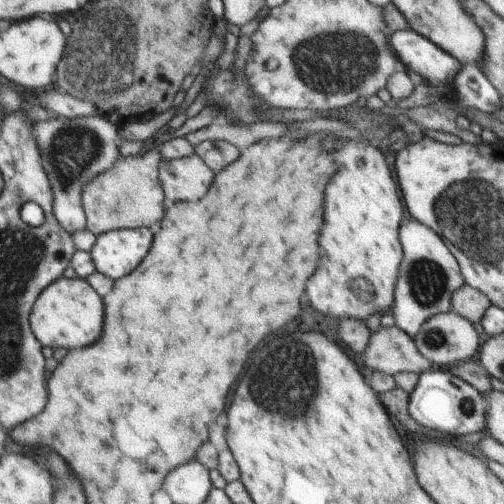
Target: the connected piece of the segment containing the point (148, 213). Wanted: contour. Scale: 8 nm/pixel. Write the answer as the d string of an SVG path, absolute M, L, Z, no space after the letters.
M149 143L139 153L120 157L112 168L93 177L82 189L81 201L87 218L86 230L98 236L120 229L150 228L164 216L164 191L159 179L159 162L163 159L158 145Z

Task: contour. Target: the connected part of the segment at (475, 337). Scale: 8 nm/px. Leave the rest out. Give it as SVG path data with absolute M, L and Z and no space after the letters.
M450 310L444 314L430 317L413 337L416 348L422 357L426 357L432 366L446 369L453 363L476 358L483 338L478 335L469 320Z

